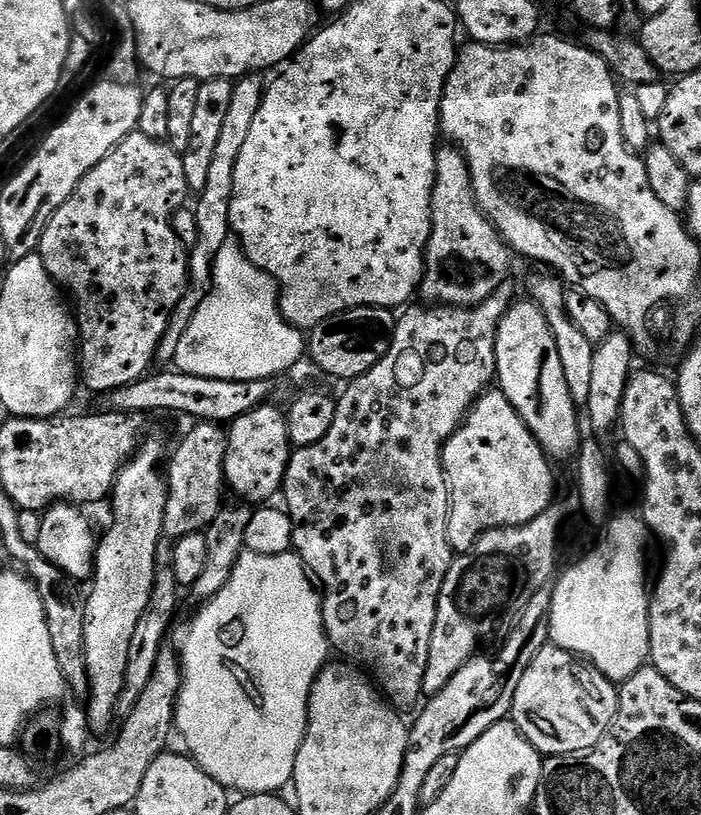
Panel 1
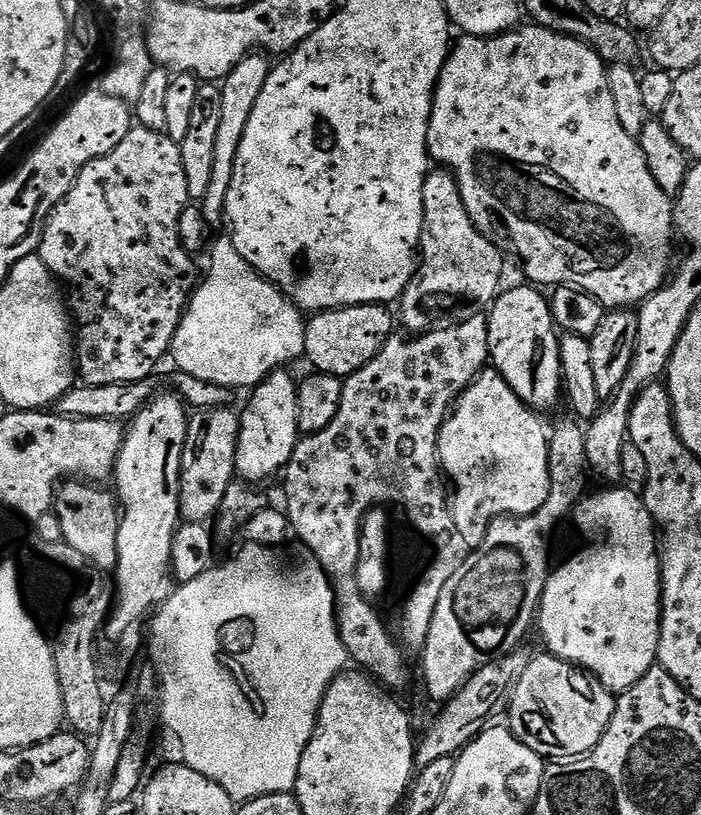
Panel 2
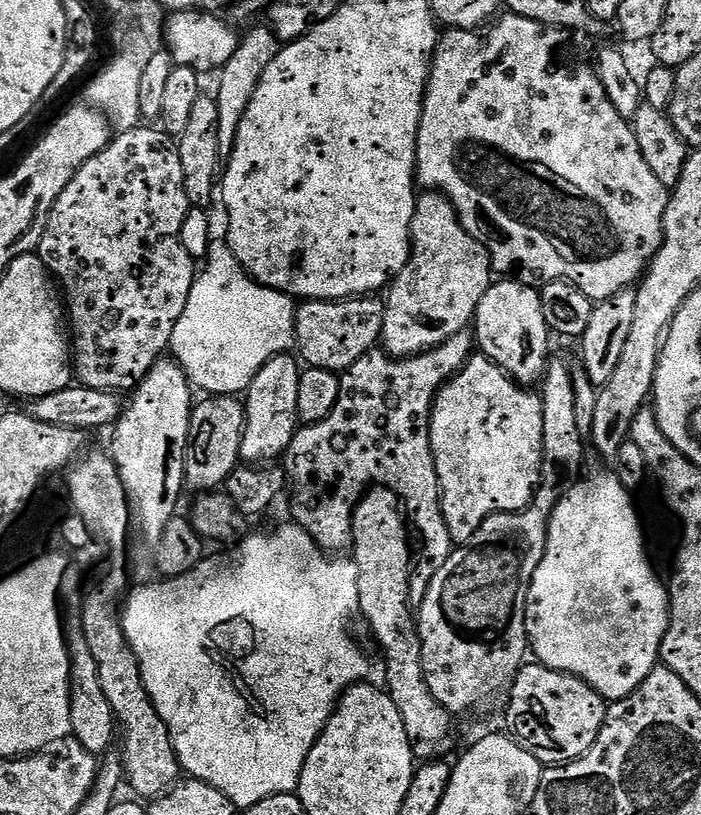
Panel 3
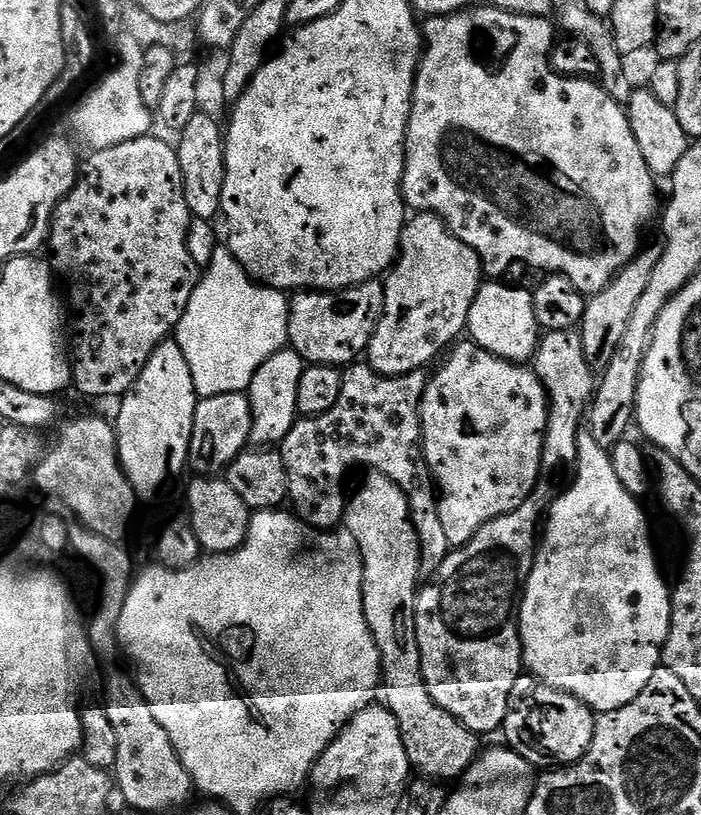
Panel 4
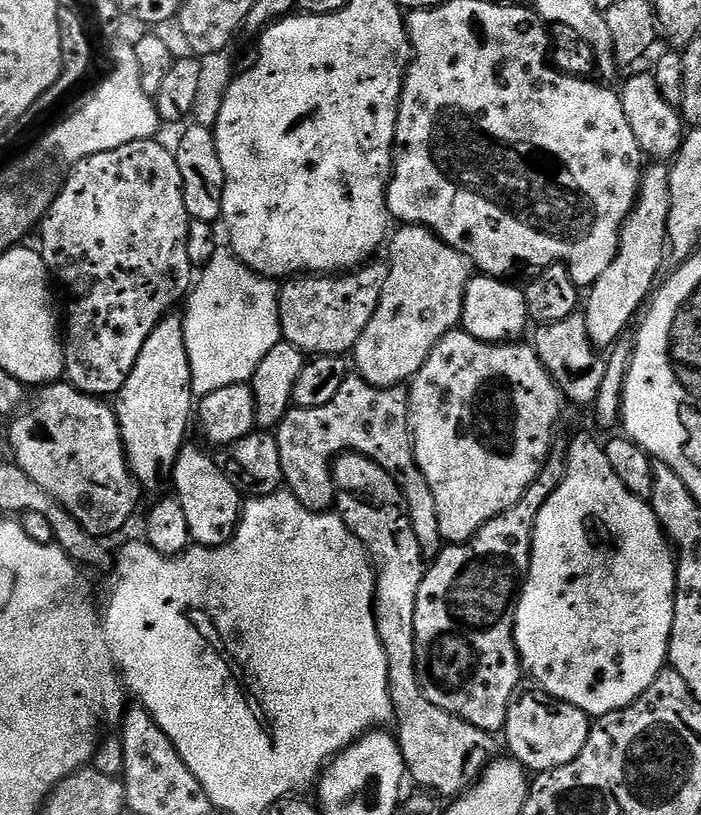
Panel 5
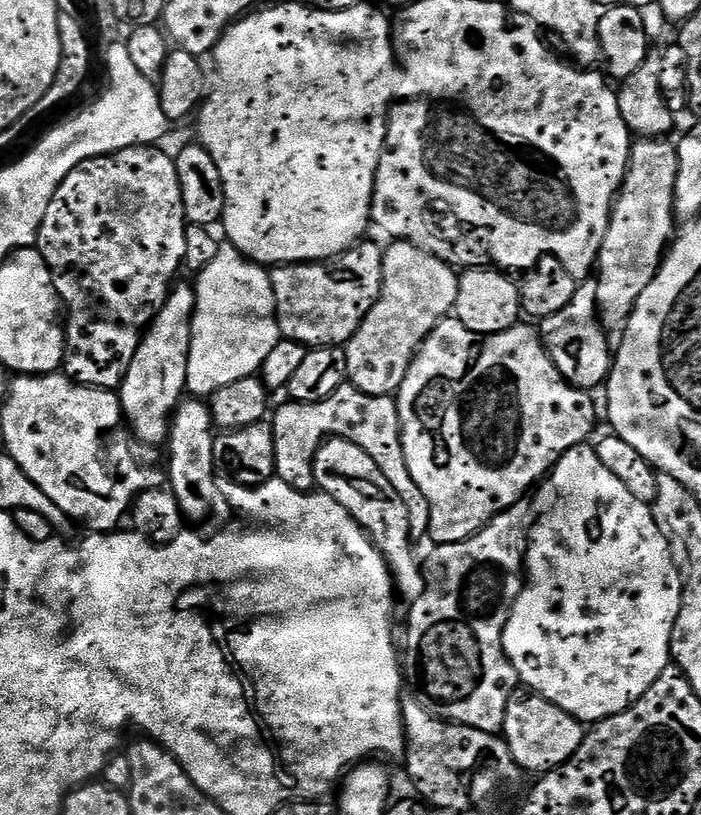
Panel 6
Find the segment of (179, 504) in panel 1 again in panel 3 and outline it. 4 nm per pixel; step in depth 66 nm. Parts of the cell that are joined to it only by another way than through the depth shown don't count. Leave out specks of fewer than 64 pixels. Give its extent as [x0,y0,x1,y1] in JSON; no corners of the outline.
[184,396,245,494]

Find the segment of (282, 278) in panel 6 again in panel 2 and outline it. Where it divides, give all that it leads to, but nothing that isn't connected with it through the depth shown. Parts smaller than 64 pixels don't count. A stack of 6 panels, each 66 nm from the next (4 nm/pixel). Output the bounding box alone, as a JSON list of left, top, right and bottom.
[304,304,394,378]

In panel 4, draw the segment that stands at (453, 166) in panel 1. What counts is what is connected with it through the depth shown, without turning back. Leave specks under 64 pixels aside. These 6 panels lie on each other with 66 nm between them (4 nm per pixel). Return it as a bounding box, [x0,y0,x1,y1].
[366,212,485,376]

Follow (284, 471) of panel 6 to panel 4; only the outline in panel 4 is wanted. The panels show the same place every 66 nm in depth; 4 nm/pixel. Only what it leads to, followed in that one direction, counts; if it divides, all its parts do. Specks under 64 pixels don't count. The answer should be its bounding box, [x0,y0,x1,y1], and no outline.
[278,362,438,530]

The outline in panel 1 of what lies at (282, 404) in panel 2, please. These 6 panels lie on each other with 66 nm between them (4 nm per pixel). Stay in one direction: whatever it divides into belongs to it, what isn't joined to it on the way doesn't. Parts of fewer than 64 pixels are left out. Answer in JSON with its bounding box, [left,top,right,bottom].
[224,403,290,506]

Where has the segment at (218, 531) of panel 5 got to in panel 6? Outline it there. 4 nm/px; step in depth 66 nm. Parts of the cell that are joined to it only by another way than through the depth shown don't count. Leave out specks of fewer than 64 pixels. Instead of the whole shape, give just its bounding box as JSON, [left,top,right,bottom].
[166,398,234,526]

